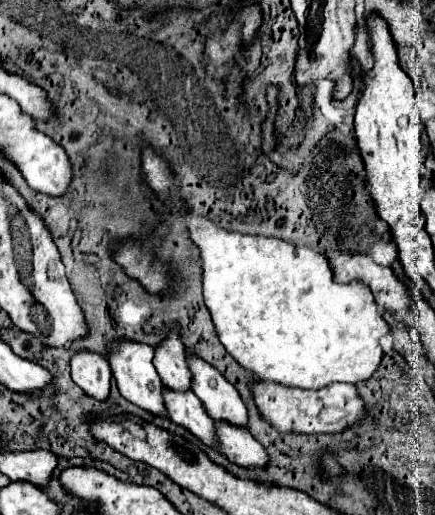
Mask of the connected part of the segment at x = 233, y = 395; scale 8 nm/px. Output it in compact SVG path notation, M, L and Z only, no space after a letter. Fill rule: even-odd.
M186 358L194 374L192 392L202 400L208 416L216 422L228 422L238 428L248 428L248 410L238 390L202 358Z

